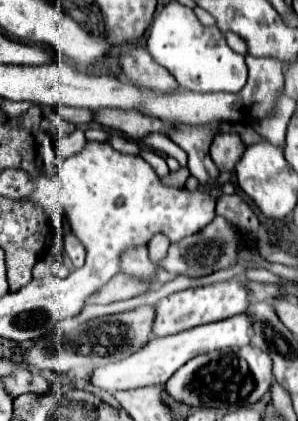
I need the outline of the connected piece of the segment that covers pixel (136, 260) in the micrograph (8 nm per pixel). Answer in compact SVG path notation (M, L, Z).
M146 246L128 250L128 254L124 254L124 258L120 258L120 270L124 274L132 274L132 278L140 278L142 282L152 282L154 274L156 274L156 266L152 266Z

